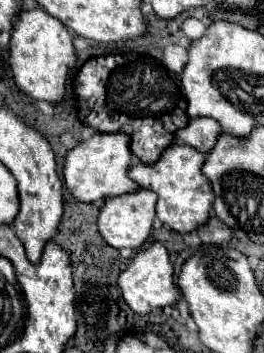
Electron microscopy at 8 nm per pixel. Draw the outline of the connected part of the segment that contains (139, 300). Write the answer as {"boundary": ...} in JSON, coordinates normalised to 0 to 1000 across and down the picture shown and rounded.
{"boundary":[[[598,683],[568,688],[553,705],[523,711],[500,734],[500,745],[455,773],[447,813],[462,819],[470,853],[515,881],[515,887],[568,887],[576,875],[606,875],[629,864],[659,864],[674,847],[674,824],[659,813],[659,762],[636,734],[636,711]]]}

